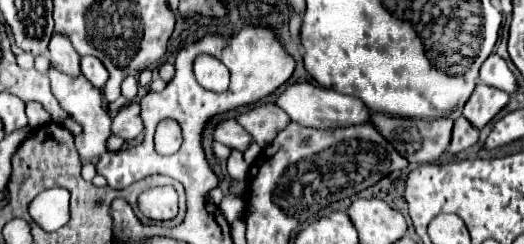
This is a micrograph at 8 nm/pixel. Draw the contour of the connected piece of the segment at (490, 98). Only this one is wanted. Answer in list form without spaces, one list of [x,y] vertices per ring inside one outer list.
[[[480,80],[476,82],[474,94],[468,98],[462,114],[480,128],[484,128],[500,110],[502,106],[508,102],[508,94],[498,90],[498,88],[490,88],[486,84],[482,84]]]

